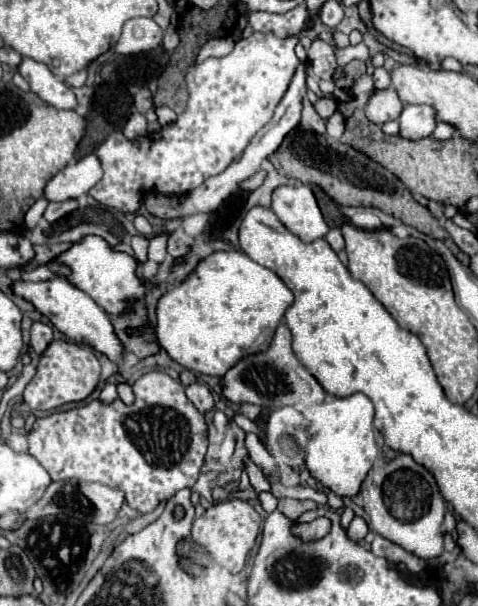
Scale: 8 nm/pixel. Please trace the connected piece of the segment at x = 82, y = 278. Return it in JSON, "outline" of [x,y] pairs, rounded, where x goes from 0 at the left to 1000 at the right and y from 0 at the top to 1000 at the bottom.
{"outline":[[[182,389],[165,403],[153,403],[149,413],[123,422],[123,436],[149,446],[144,465],[182,482],[224,518],[245,521],[262,508],[262,495],[299,492],[303,472],[282,455],[282,426],[257,416],[241,416],[215,393]]]}

